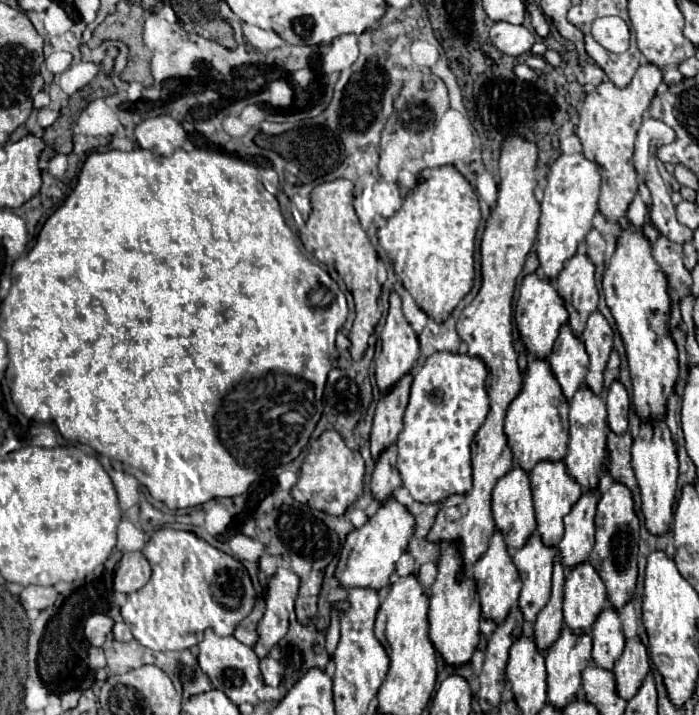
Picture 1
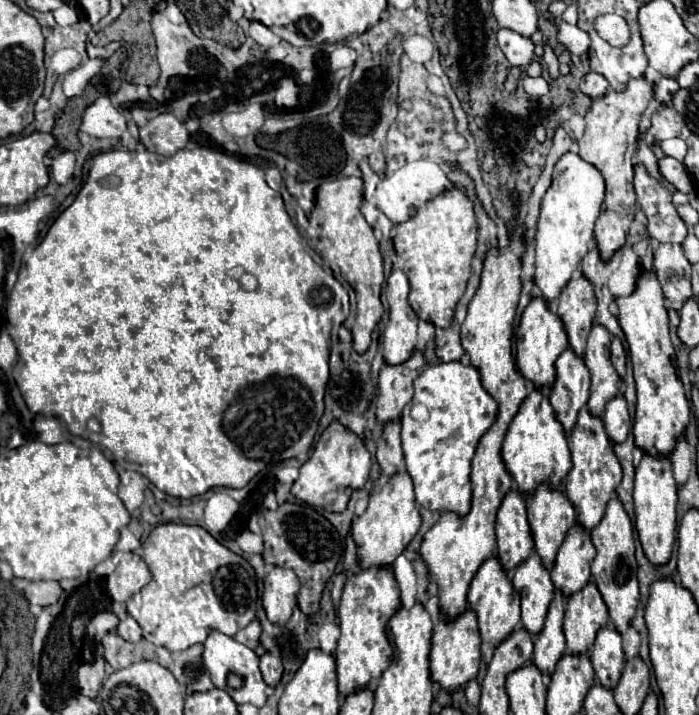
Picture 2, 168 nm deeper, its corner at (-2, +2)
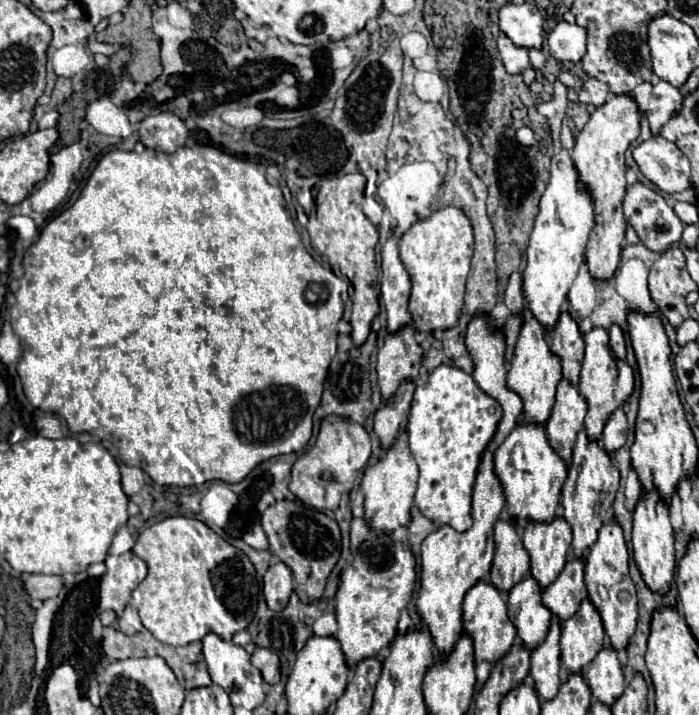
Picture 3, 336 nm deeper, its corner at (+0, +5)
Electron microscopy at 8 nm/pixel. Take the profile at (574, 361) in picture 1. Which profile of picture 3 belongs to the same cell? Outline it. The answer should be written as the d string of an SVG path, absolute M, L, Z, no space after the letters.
M562 378L556 392L556 404L546 422L546 432L552 448L566 462L570 462L576 434L584 426L586 410L588 410L588 404L586 404L586 398L580 394L578 386Z

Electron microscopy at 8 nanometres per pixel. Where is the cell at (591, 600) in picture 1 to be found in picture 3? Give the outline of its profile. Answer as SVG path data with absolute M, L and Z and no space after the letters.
M582 600L578 612L562 622L560 648L568 672L582 672L582 668L598 654L602 644L602 618L590 600Z

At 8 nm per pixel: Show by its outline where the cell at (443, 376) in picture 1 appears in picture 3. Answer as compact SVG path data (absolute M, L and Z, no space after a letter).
M442 364L428 374L426 384L416 386L406 424L410 452L420 470L414 504L436 526L450 524L458 532L470 528L470 496L476 468L500 418L500 404L482 392L470 374L456 366Z

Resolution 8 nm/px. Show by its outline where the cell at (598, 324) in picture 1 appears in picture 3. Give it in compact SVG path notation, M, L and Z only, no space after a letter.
M594 328L592 332L588 332L584 336L586 342L586 354L584 354L584 362L582 362L582 372L580 372L580 392L586 398L588 404L588 414L584 420L584 428L588 432L588 436L592 440L600 440L602 428L610 416L610 412L614 412L614 408L620 408L628 396L634 390L634 378L632 378L632 370L630 368L616 368L616 358L610 352L608 346L608 332L604 328Z

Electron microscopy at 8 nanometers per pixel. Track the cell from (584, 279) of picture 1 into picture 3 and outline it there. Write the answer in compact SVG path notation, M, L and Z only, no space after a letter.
M564 310L554 324L554 332L550 336L550 348L562 358L562 372L572 384L578 384L578 374L584 360L584 336L578 328L578 322Z

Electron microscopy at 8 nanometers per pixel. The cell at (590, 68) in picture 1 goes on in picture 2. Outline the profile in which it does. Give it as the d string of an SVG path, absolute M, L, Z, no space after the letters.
M590 71L588 75L582 77L582 81L580 81L580 91L582 91L584 95L588 95L590 99L600 99L600 97L608 91L608 81L606 81L604 75Z

